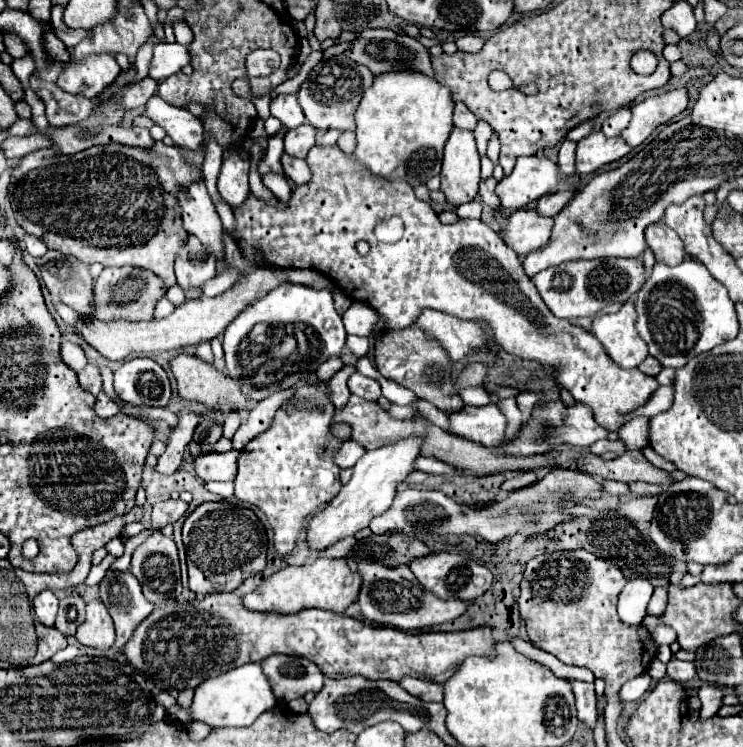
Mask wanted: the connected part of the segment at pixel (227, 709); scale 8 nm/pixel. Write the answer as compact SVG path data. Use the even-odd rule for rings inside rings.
M256 662L228 670L224 676L204 680L204 684L200 684L200 688L196 688L194 692L192 708L184 710L180 706L174 706L168 710L168 716L184 726L188 726L192 720L202 720L212 728L220 728L220 726L234 728L234 726L250 726L262 712L272 710L274 706L276 706L276 696L272 692L270 680L264 674L262 666Z

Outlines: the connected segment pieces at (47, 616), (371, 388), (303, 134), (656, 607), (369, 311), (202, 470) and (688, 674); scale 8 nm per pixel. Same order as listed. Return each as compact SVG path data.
M52 590L40 592L34 600L34 610L36 610L38 620L44 626L54 626L54 618L56 618L56 610L58 610L58 596Z
M352 374L348 378L348 388L352 394L356 394L364 400L378 400L380 398L380 384L374 378L368 378L362 374Z
M302 124L296 130L288 130L284 136L284 152L294 158L306 158L308 150L314 146L316 128L310 124Z
M656 588L652 594L652 600L648 604L648 616L662 616L668 604L668 596L666 596L666 588Z
M352 304L348 312L344 312L344 326L348 334L356 336L368 336L372 326L376 324L376 312L368 304Z
M238 450L206 454L196 460L196 472L202 480L220 480L220 482L234 480L238 454L240 454Z
M670 660L668 662L668 678L674 682L680 682L680 684L686 684L686 682L696 678L696 668L692 662Z

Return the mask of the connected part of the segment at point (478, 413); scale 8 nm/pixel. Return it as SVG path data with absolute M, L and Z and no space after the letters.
M496 404L482 408L464 406L460 412L450 414L450 430L462 438L480 442L484 446L496 446L504 438L506 416Z

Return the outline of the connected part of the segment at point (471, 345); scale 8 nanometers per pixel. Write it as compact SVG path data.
M422 310L420 316L414 320L416 328L420 328L428 338L440 342L440 346L446 350L450 360L460 360L470 350L488 346L488 338L484 336L480 324L474 320L462 320L446 312L438 310Z

